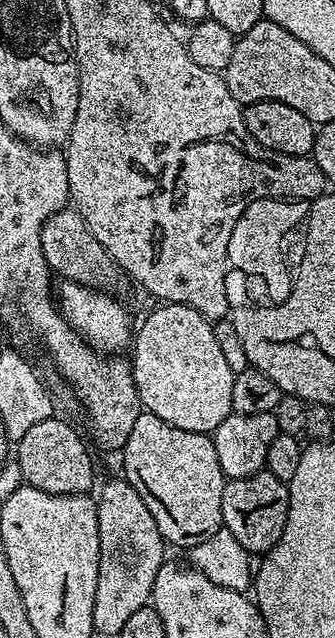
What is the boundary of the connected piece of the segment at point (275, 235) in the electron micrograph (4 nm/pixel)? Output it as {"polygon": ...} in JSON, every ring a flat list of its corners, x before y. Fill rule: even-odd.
{"polygon":[[285,198,256,200,249,204,244,214,237,220,228,241,227,262,233,269,242,271,247,277,266,280,267,299,271,304,282,303,290,293,293,280,285,277,284,266,274,265,278,259,280,243,286,231,292,230,307,218,309,202],[254,276,254,277,253,277]]}

